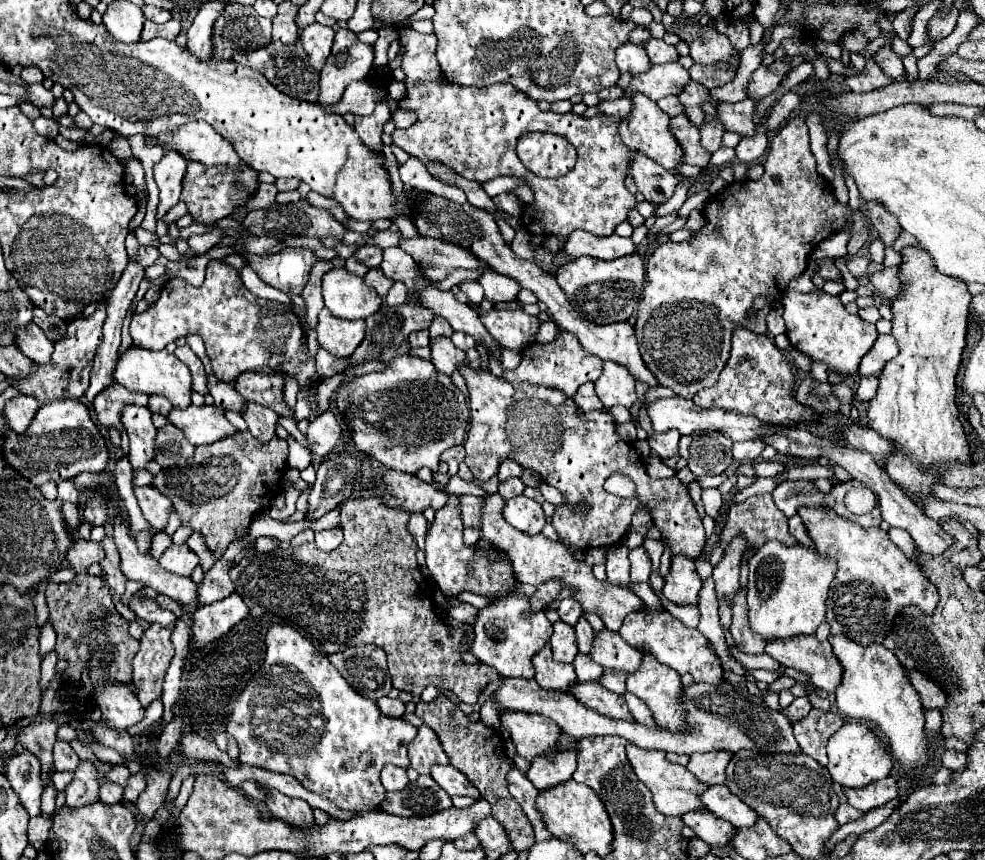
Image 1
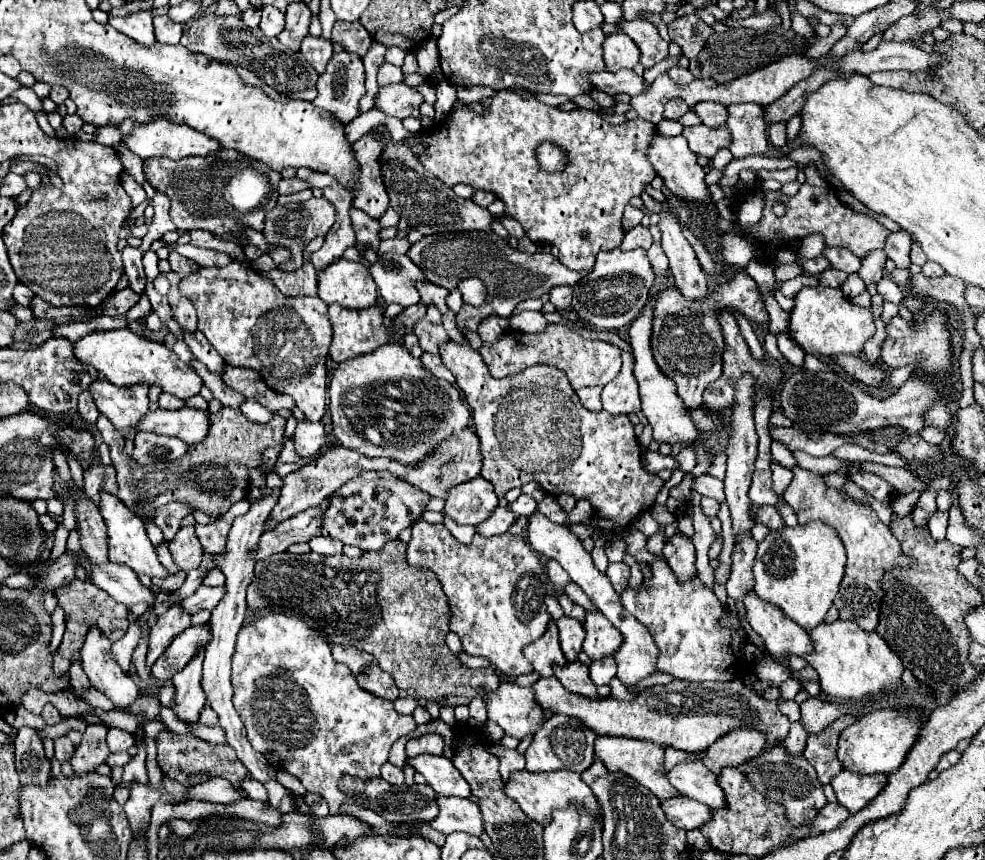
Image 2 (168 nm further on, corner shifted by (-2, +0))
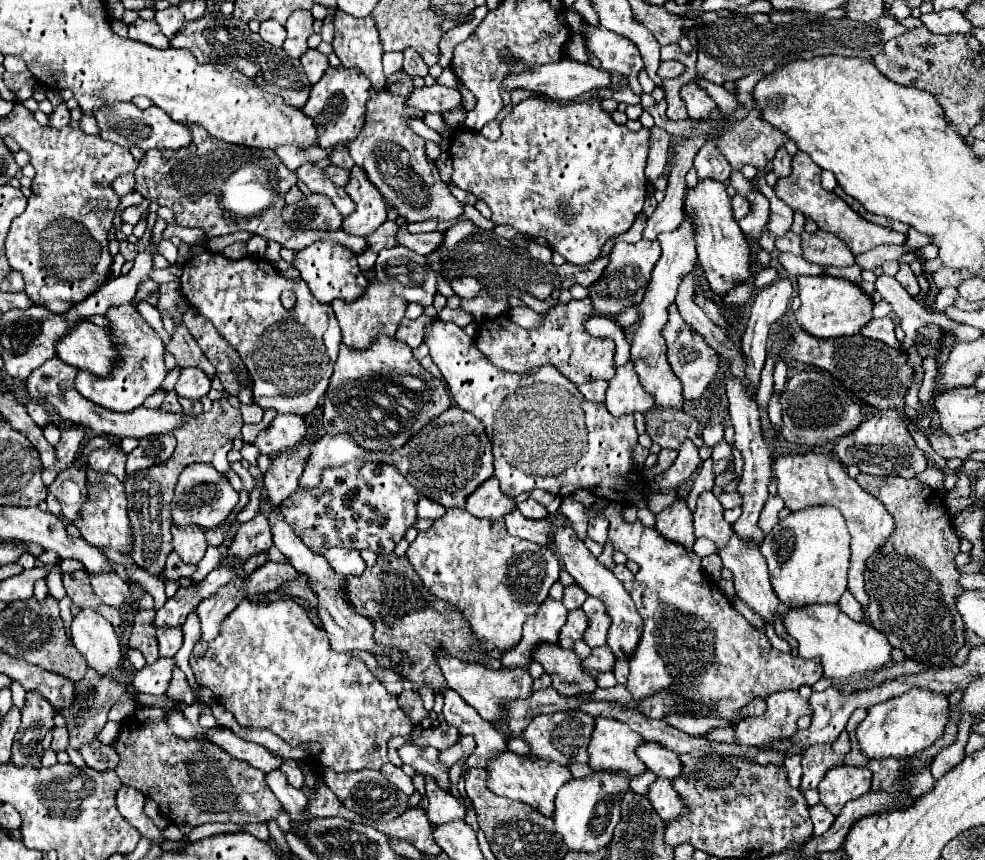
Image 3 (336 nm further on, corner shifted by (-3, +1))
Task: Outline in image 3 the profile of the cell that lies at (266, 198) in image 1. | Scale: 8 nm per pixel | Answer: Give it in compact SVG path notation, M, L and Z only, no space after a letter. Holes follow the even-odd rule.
M332 165L332 167L326 169L326 173L328 173L330 179L332 179L336 185L340 185L340 187L344 187L344 185L350 181L350 179L348 179L348 177L350 177L350 171L344 169L344 167L334 167L334 165Z

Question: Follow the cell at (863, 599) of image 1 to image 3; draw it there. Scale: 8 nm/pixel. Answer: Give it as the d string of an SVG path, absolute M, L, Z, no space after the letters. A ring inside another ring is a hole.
M778 453L772 459L772 473L778 481L778 495L782 497L784 505L792 511L806 509L812 505L834 505L842 511L850 535L852 535L852 561L850 561L850 577L848 577L848 591L860 601L862 609L868 607L868 595L864 591L864 565L866 559L876 551L888 535L894 531L894 519L888 515L884 505L870 493L866 493L856 479L848 477L846 467L824 453Z

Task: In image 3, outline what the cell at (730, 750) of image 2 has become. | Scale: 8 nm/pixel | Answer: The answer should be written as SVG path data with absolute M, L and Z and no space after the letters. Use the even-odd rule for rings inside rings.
M778 691L766 699L766 711L760 717L748 717L736 725L740 745L760 747L764 743L788 741L798 731L798 719L812 713L808 699L798 691Z

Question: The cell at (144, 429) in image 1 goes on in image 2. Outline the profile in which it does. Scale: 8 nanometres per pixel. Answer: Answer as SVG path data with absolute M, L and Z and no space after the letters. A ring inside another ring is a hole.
M97 380L89 386L89 390L99 412L113 422L123 438L133 440L137 436L135 426L149 412L149 386L115 386L111 382Z

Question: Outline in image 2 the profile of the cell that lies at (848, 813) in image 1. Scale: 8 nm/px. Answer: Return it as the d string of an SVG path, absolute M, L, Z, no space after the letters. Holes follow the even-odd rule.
M833 802L833 804L827 804L823 808L823 814L819 814L819 818L815 820L815 828L813 828L813 834L821 834L821 832L829 832L829 830L835 830L841 822L845 822L847 818L851 816L851 812L847 808L843 808L841 804Z

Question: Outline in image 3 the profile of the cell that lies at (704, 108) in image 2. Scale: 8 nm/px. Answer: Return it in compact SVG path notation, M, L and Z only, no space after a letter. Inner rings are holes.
M686 83L680 89L680 97L684 99L686 107L688 107L688 115L692 119L704 119L708 117L708 113L714 109L714 101L712 97L708 97L708 93L704 93L704 89L700 89L694 83Z

